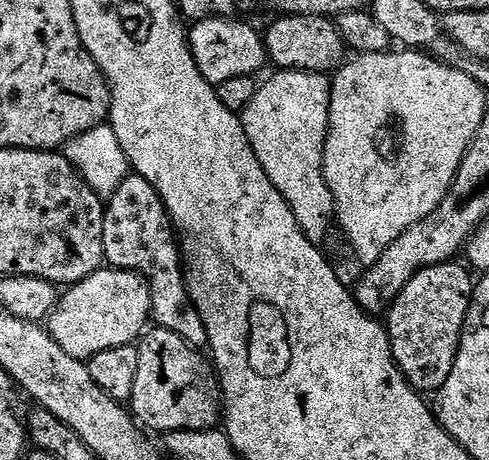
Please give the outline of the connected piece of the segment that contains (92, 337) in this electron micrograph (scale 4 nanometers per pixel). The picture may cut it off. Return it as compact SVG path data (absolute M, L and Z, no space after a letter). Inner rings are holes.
M103 268L59 297L49 316L48 329L68 356L89 360L108 349L135 345L150 321L150 285L146 279L133 270Z

